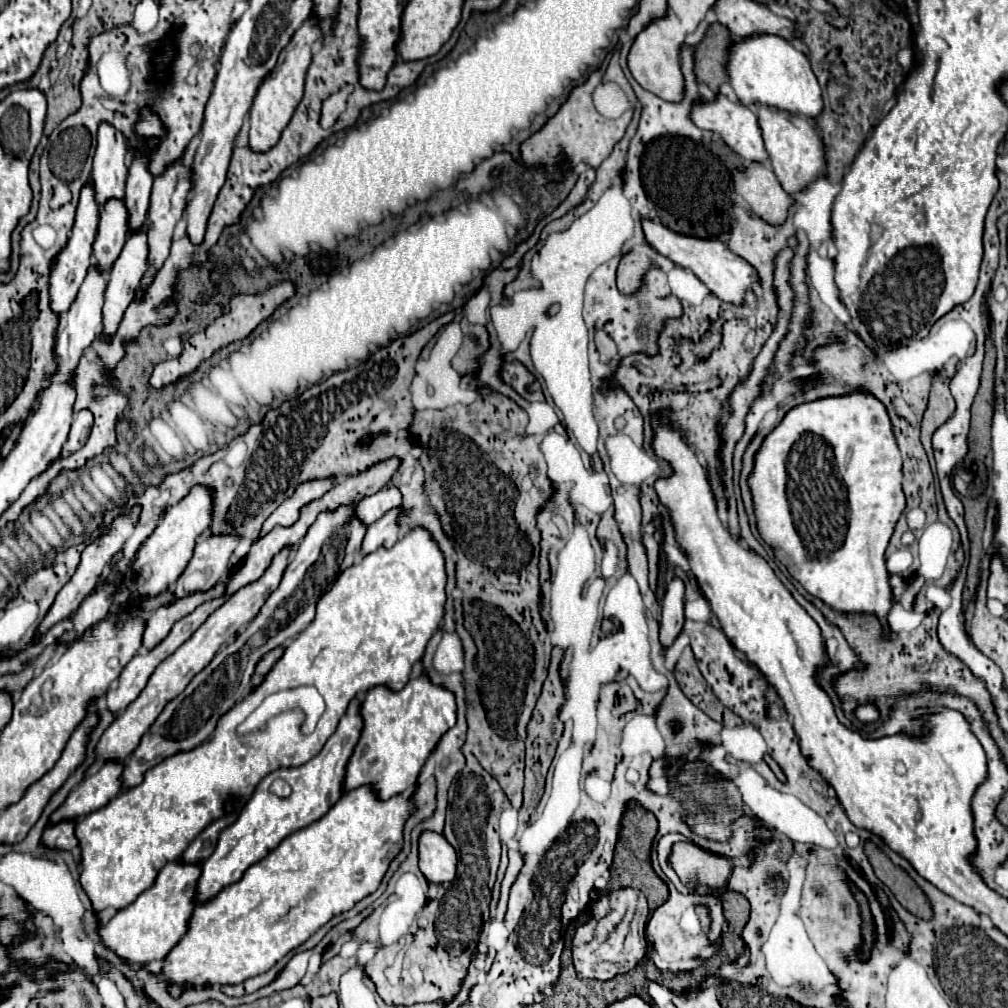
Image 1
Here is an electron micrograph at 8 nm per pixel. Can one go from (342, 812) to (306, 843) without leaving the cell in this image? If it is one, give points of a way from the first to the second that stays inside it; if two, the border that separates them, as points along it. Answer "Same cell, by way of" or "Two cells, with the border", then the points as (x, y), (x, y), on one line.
Same cell, by way of (323, 826)

